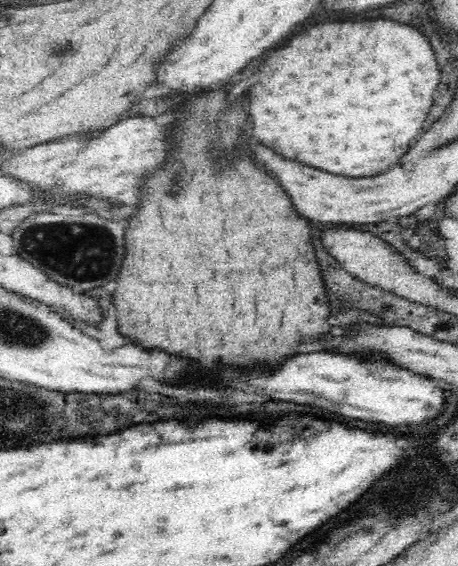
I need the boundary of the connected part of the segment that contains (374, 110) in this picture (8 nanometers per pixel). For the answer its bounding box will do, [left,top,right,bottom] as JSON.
[247,20,439,178]

